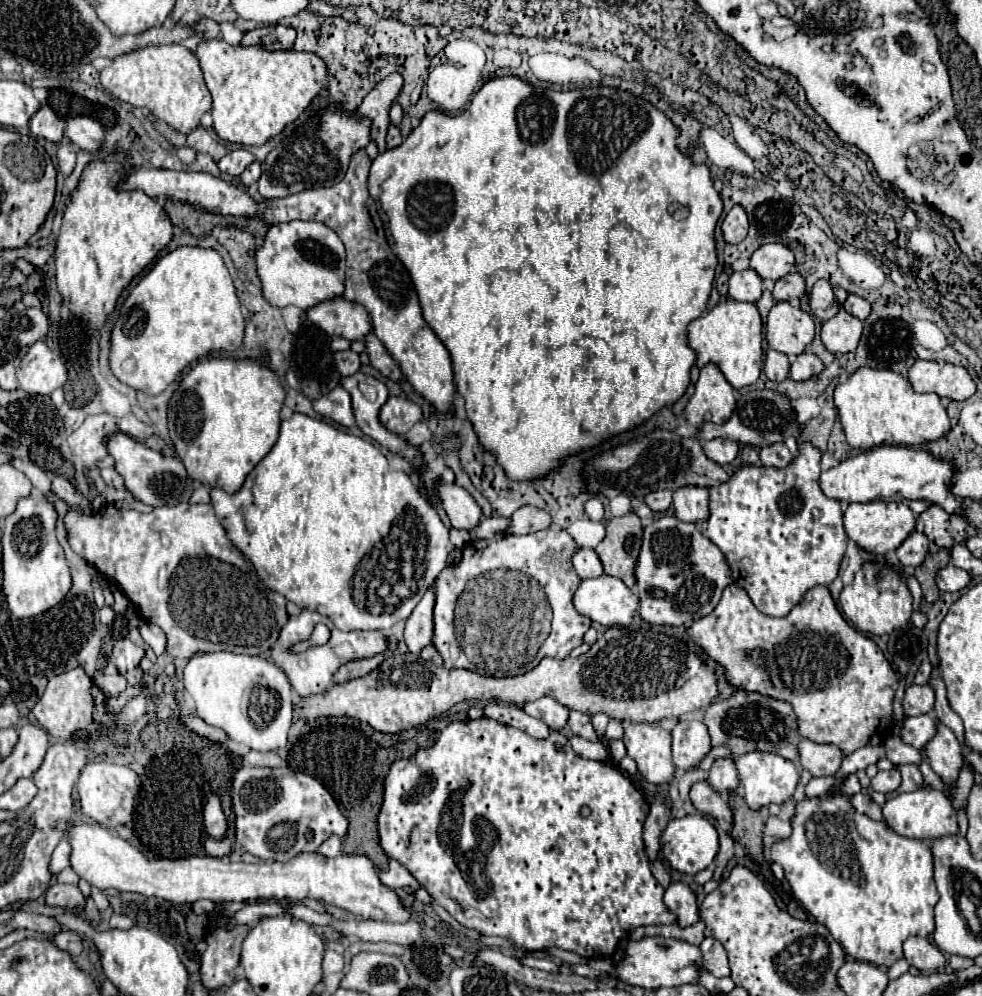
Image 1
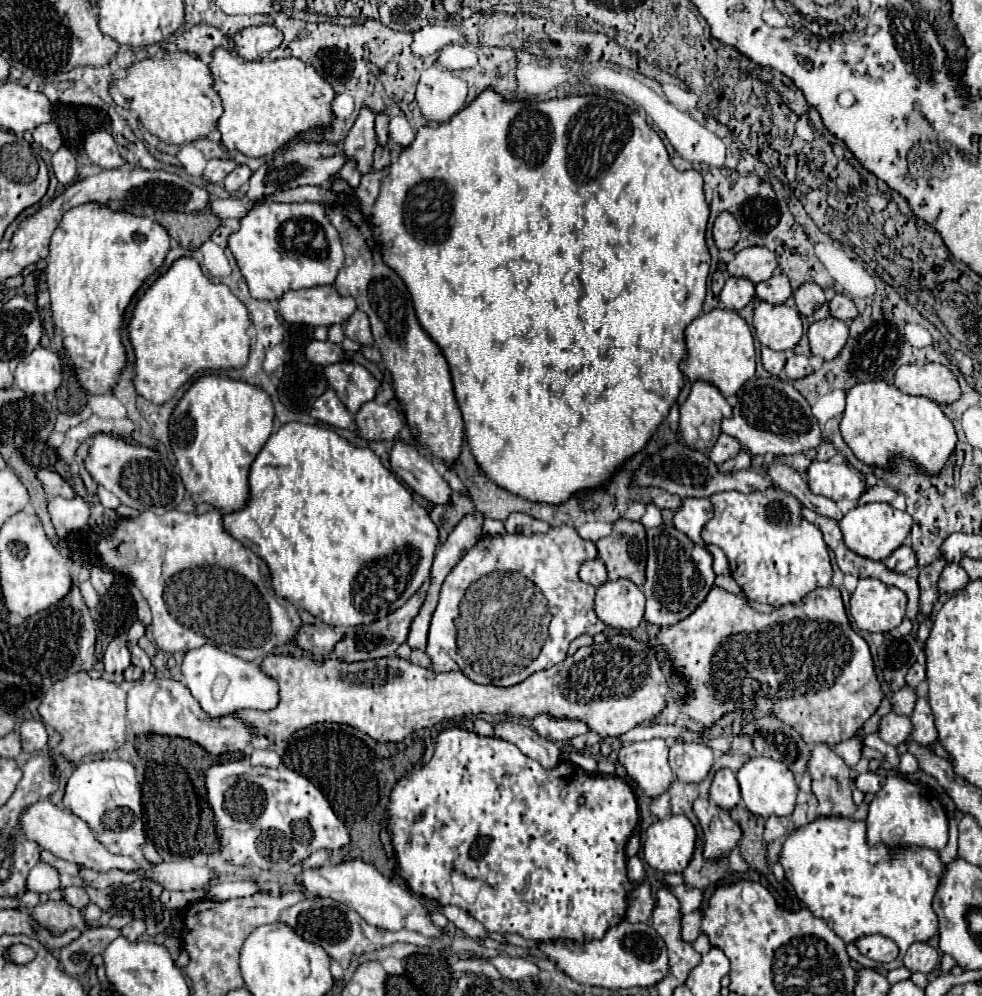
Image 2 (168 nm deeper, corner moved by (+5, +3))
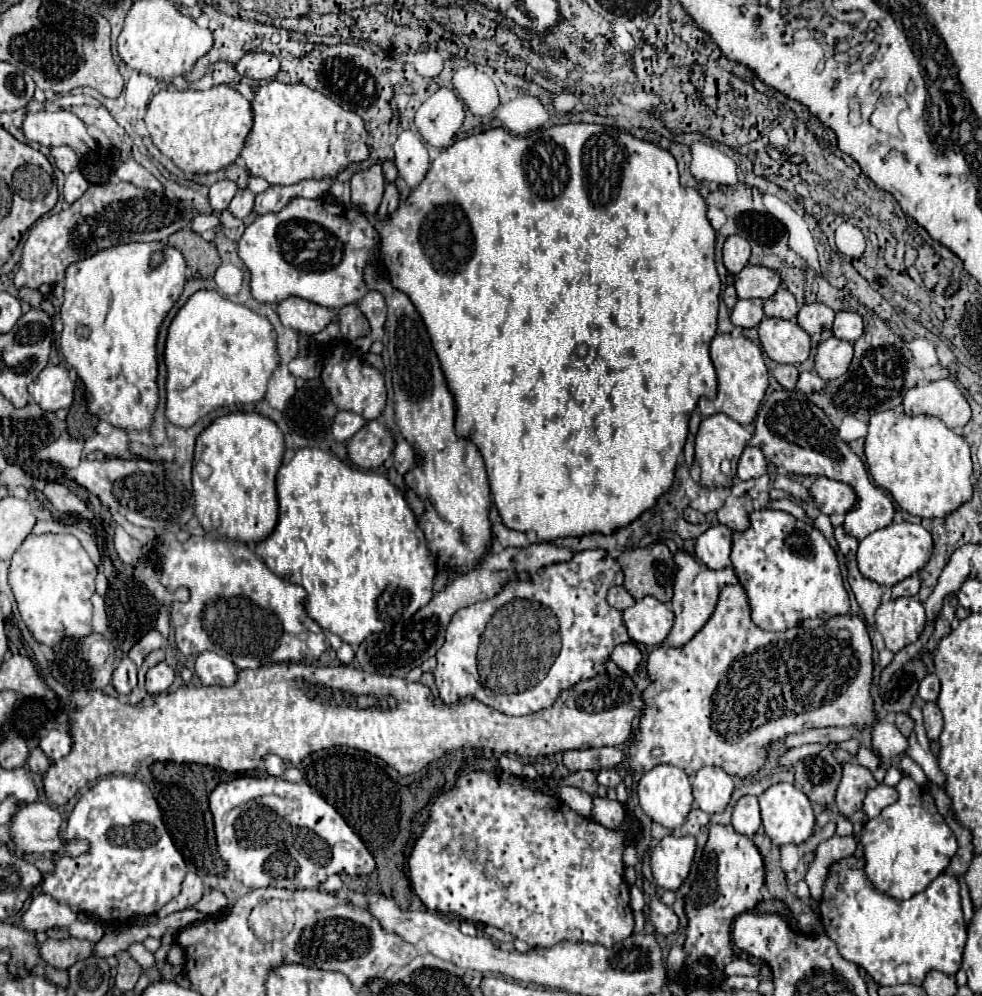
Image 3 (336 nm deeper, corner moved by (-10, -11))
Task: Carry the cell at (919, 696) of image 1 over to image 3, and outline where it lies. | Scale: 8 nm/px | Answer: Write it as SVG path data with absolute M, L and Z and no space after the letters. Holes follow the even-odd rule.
M897 713L897 717L895 717L895 725L899 727L899 731L901 731L905 737L909 737L909 733L911 733L913 727L915 727L913 719L911 719L907 713Z

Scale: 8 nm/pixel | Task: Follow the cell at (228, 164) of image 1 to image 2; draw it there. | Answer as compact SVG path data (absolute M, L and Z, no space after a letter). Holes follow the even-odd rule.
M210 159L204 169L204 179L212 181L212 183L222 183L224 177L236 167L238 167L238 163L232 159Z

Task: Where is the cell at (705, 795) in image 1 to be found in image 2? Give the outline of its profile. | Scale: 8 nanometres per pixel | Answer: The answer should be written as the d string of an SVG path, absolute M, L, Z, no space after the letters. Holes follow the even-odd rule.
M700 797L694 801L694 813L700 819L704 839L706 839L704 855L708 859L730 855L730 849L738 843L742 835L740 825L736 825L730 819L730 813L720 809L710 799L700 799Z

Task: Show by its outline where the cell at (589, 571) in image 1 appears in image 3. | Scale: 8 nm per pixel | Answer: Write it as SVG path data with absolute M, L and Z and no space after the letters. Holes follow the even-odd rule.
M611 587L607 599L609 599L609 605L615 607L617 611L625 611L627 607L635 605L635 599L623 587Z

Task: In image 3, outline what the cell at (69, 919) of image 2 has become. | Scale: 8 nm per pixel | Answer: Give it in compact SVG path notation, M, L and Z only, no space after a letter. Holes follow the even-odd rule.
M69 937L67 941L49 939L41 945L41 959L57 969L69 969L79 959L87 959L93 953L93 945L89 941L79 941Z

